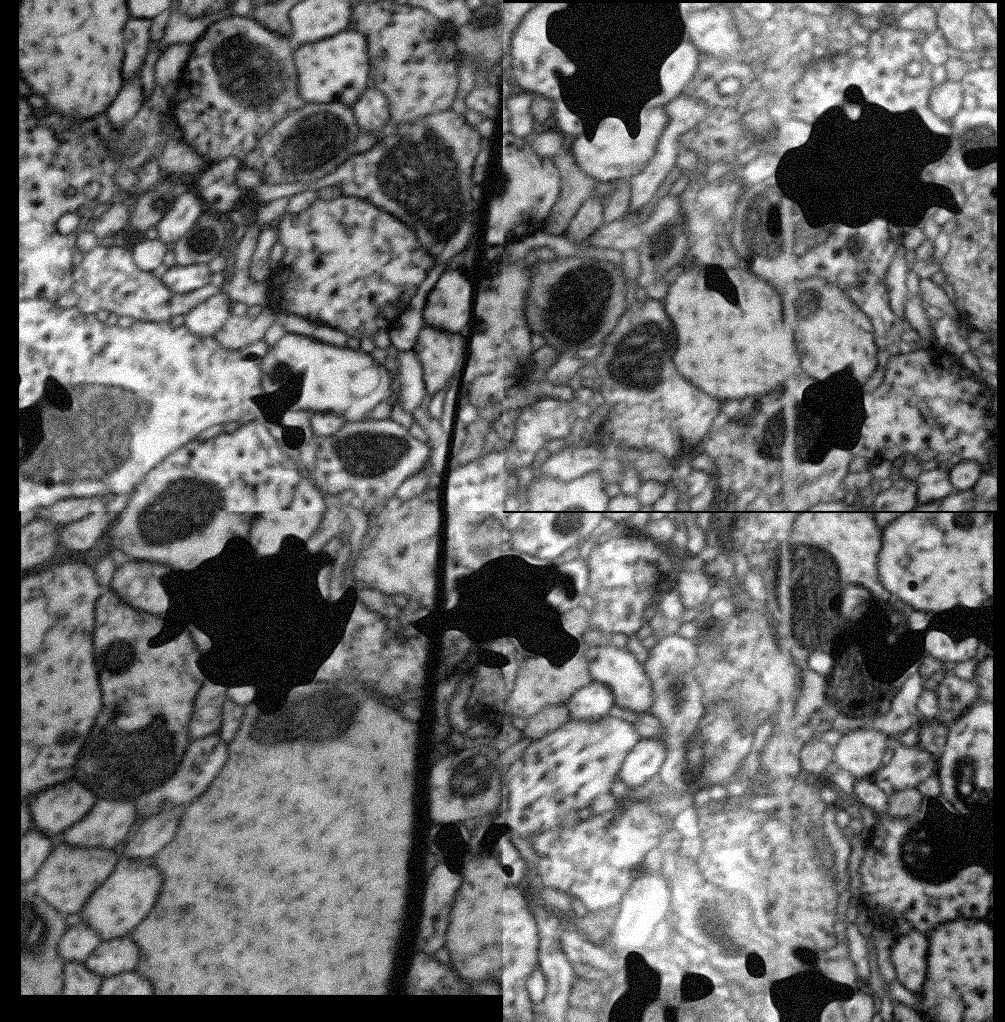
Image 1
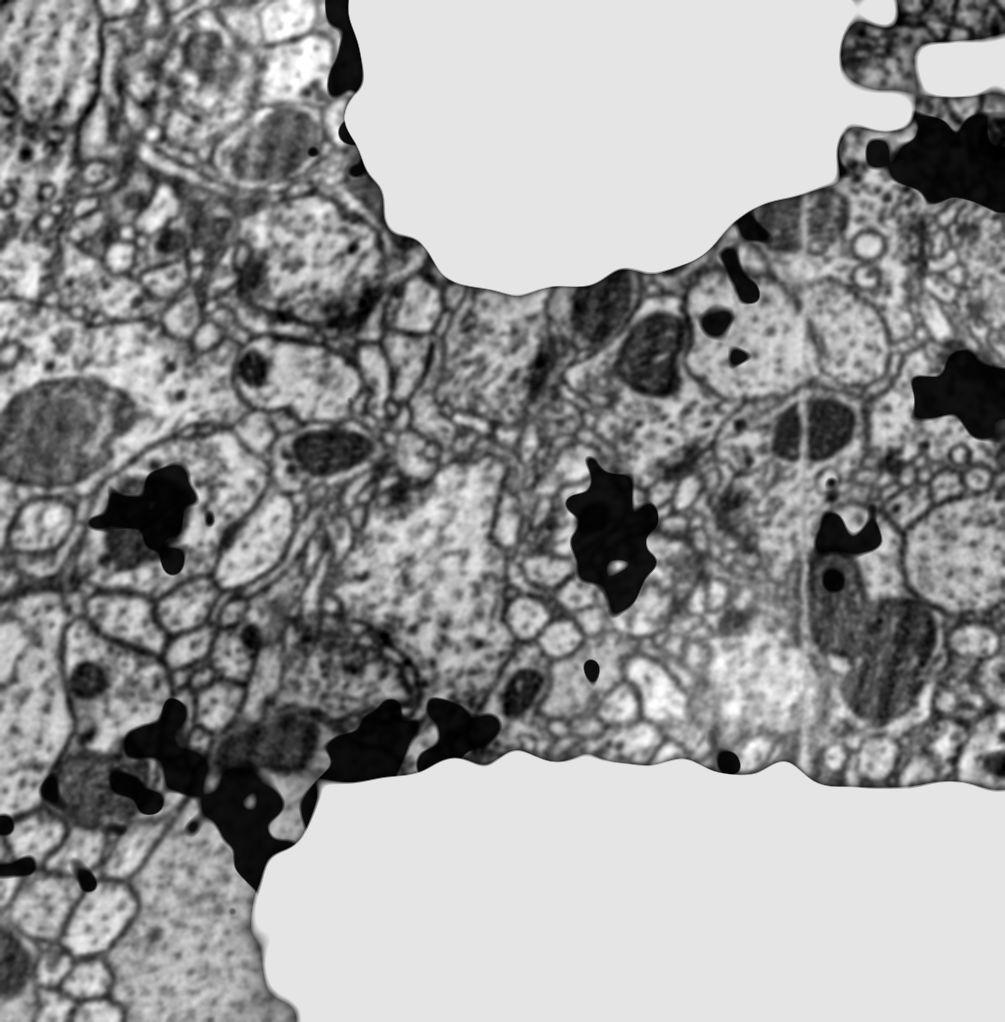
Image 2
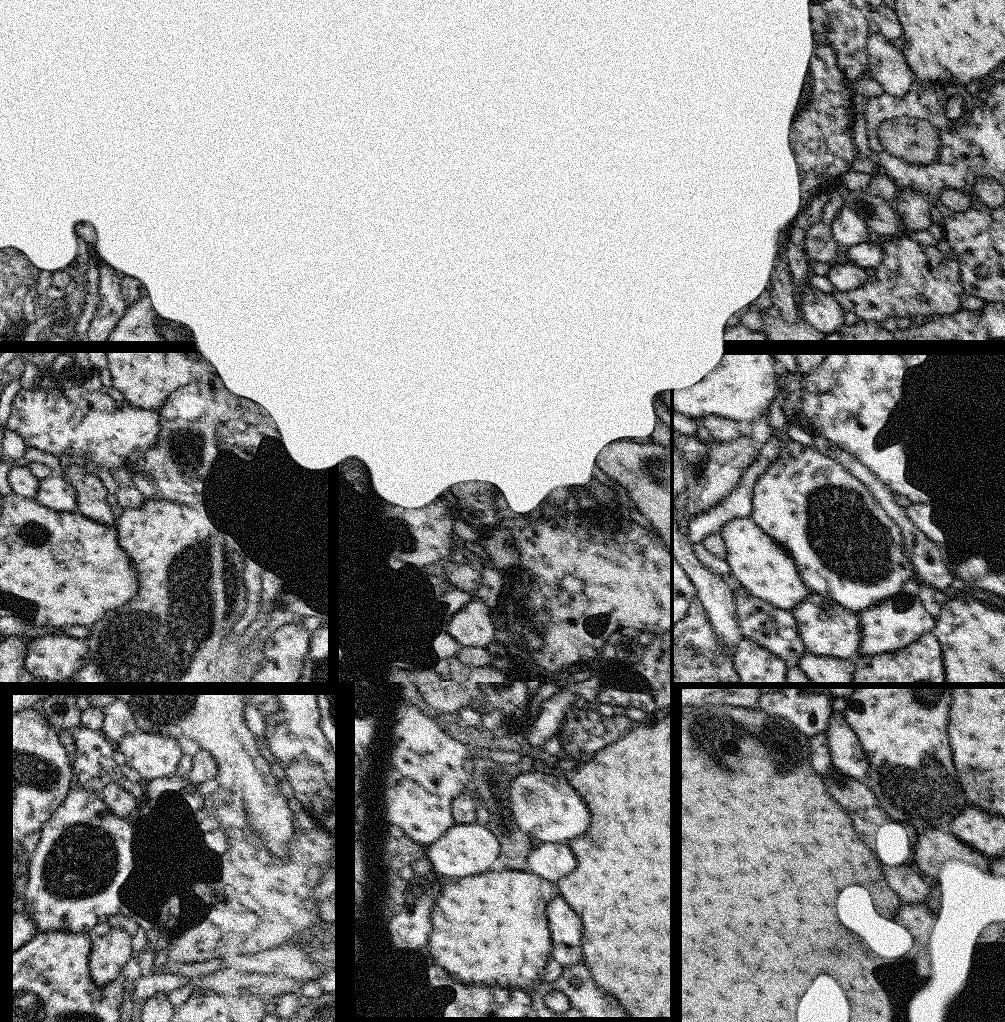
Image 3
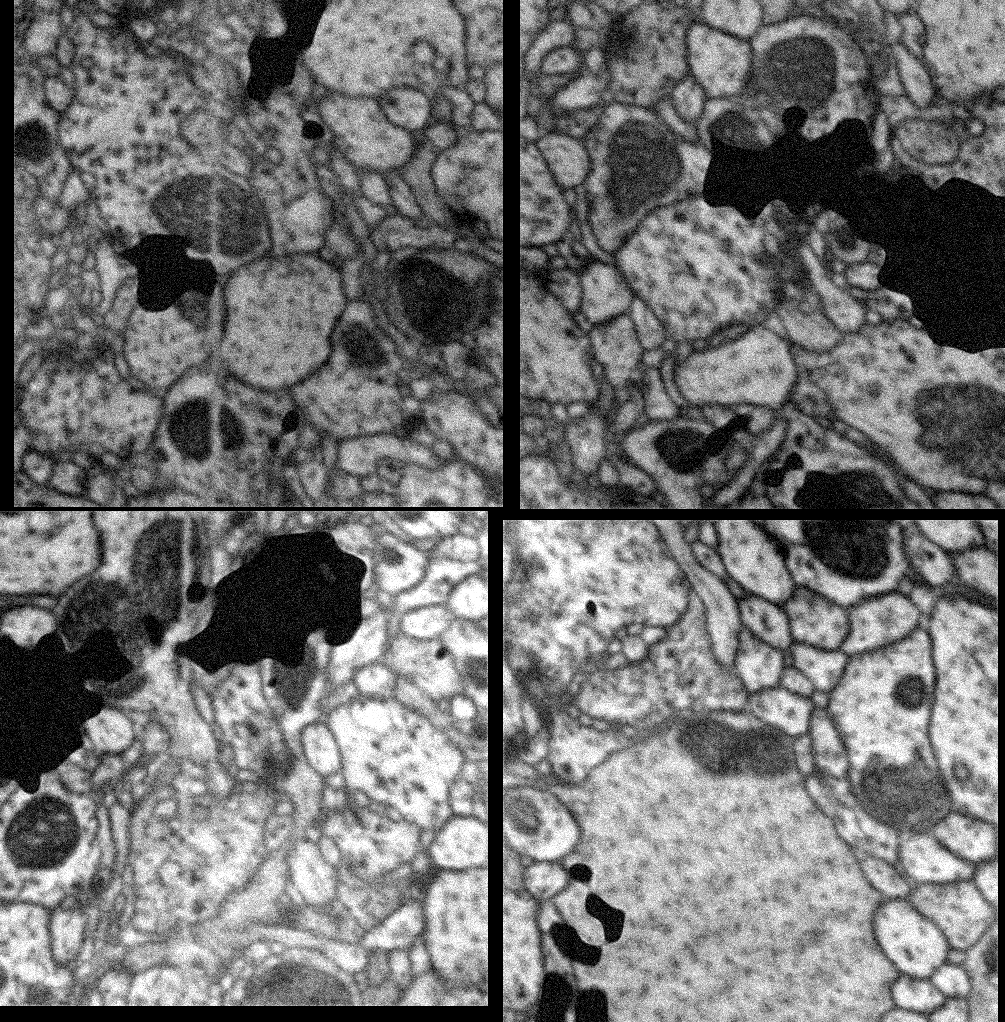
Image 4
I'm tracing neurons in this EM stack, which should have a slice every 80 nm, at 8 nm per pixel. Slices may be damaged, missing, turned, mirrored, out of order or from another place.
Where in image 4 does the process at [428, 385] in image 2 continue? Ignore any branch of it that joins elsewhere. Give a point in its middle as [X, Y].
[586, 436]

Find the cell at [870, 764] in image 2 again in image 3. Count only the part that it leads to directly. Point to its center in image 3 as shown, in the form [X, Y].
[154, 756]

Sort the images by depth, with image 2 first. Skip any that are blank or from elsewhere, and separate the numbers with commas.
2, 1, 4, 3

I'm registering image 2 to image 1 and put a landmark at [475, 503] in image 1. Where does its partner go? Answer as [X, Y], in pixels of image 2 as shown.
[467, 505]

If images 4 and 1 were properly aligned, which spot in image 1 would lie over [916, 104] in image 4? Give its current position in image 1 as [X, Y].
[130, 107]

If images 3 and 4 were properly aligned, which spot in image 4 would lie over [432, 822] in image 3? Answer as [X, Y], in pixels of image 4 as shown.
[431, 813]

